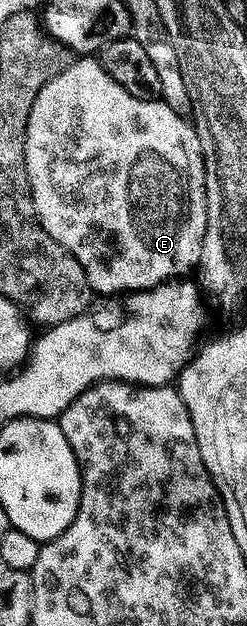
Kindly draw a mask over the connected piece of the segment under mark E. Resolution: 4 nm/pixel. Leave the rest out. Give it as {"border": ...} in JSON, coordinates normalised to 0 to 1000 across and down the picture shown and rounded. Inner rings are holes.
{"border":[[[304,93],[271,113],[243,117],[243,123],[227,123],[194,136],[178,136],[178,149],[146,155],[146,168],[130,168],[130,187],[113,187],[105,262],[154,348],[211,379],[211,385],[259,391],[340,423],[385,473],[474,474],[534,465],[611,465],[619,458],[648,458],[660,452],[721,449],[765,441],[753,438],[781,427],[789,431],[814,422],[826,379],[842,366],[842,308],[834,259],[810,219],[781,195],[692,177],[672,163],[534,155],[502,137],[478,134],[429,115],[393,93]]]}

